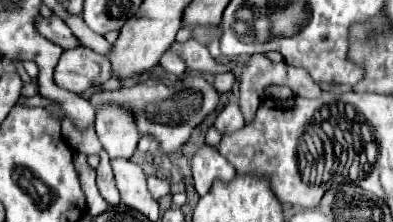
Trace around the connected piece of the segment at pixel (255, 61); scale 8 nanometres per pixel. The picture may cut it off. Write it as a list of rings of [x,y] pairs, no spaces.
[[[251,54],[243,66],[241,66],[241,74],[237,76],[237,84],[239,84],[239,106],[241,106],[241,112],[245,116],[245,122],[251,122],[251,118],[255,116],[255,110],[259,108],[261,104],[261,96],[265,94],[265,88],[267,86],[273,86],[273,84],[285,84],[289,86],[297,96],[301,98],[319,98],[319,94],[323,94],[323,90],[309,78],[309,74],[301,68],[293,68],[285,62],[271,62],[265,54]]]

